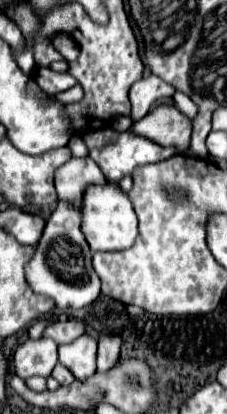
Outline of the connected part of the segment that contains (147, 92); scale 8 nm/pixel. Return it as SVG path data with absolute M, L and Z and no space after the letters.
M154 74L144 76L142 80L136 82L136 90L130 92L132 112L136 116L142 116L152 108L152 104L158 98L166 98L166 96L172 96L172 94L174 94L174 88L170 84L166 84L162 78L154 76Z

